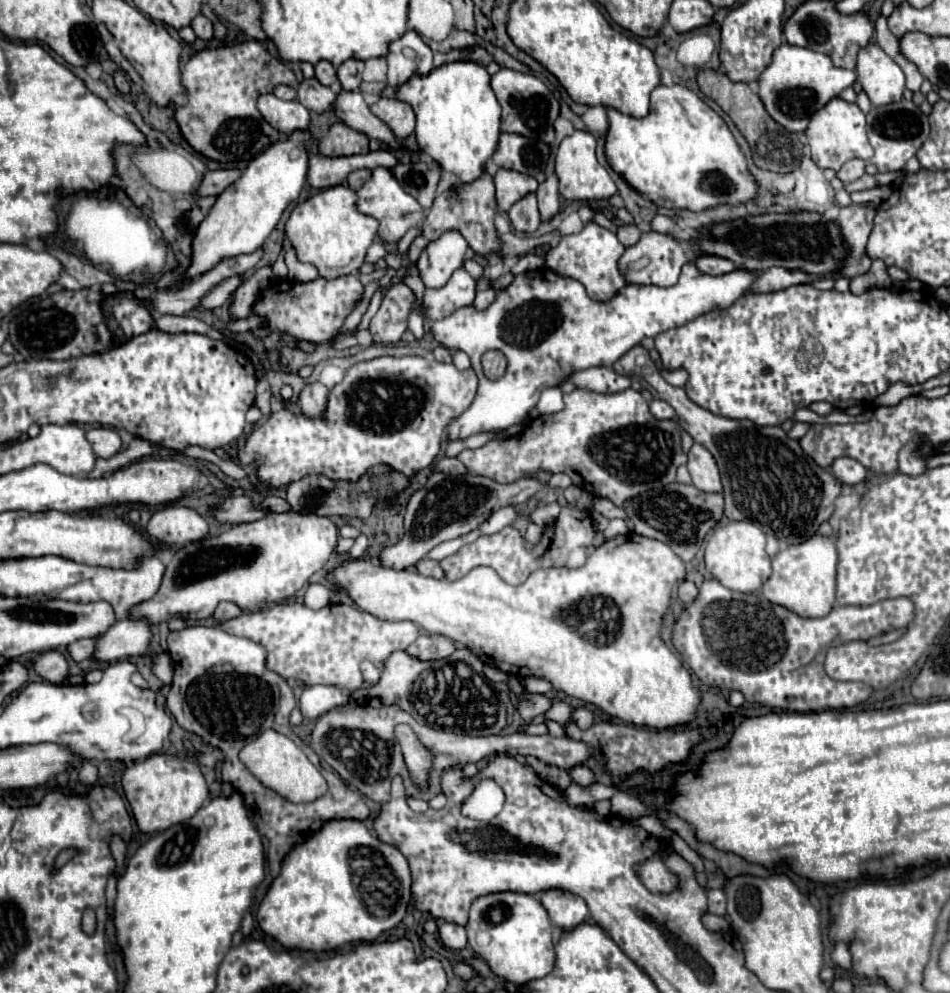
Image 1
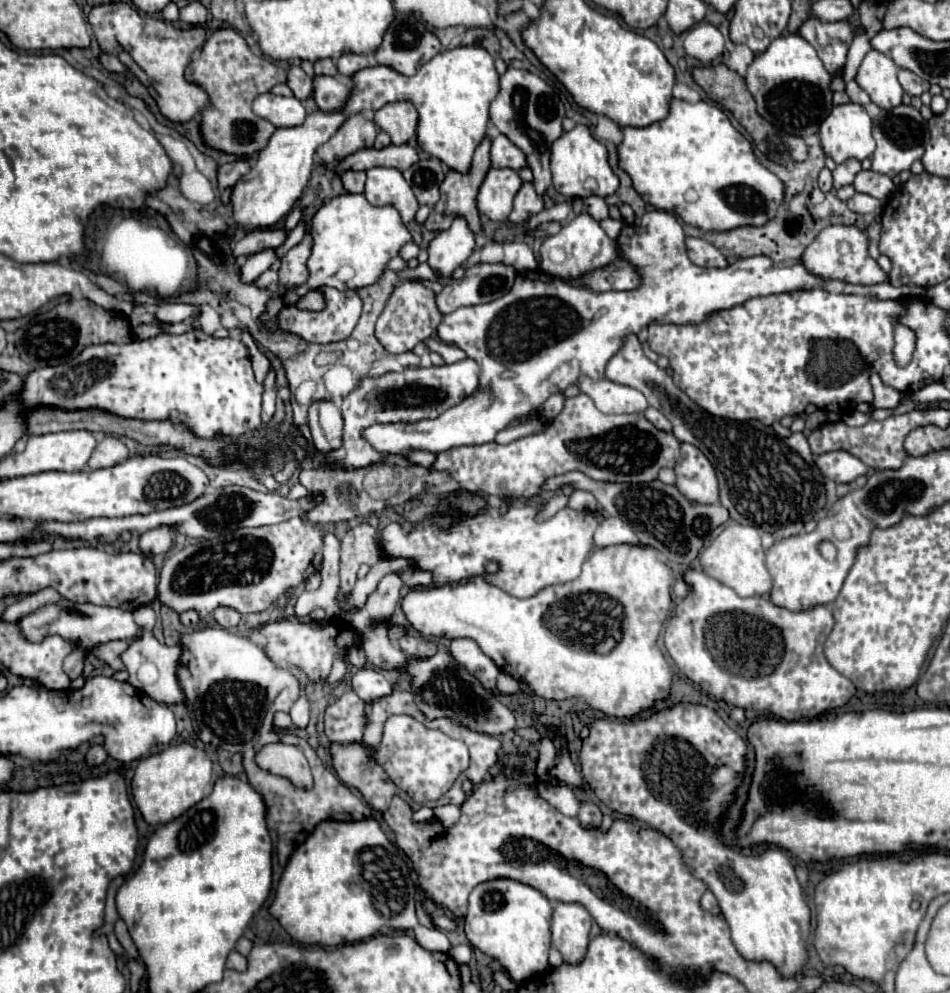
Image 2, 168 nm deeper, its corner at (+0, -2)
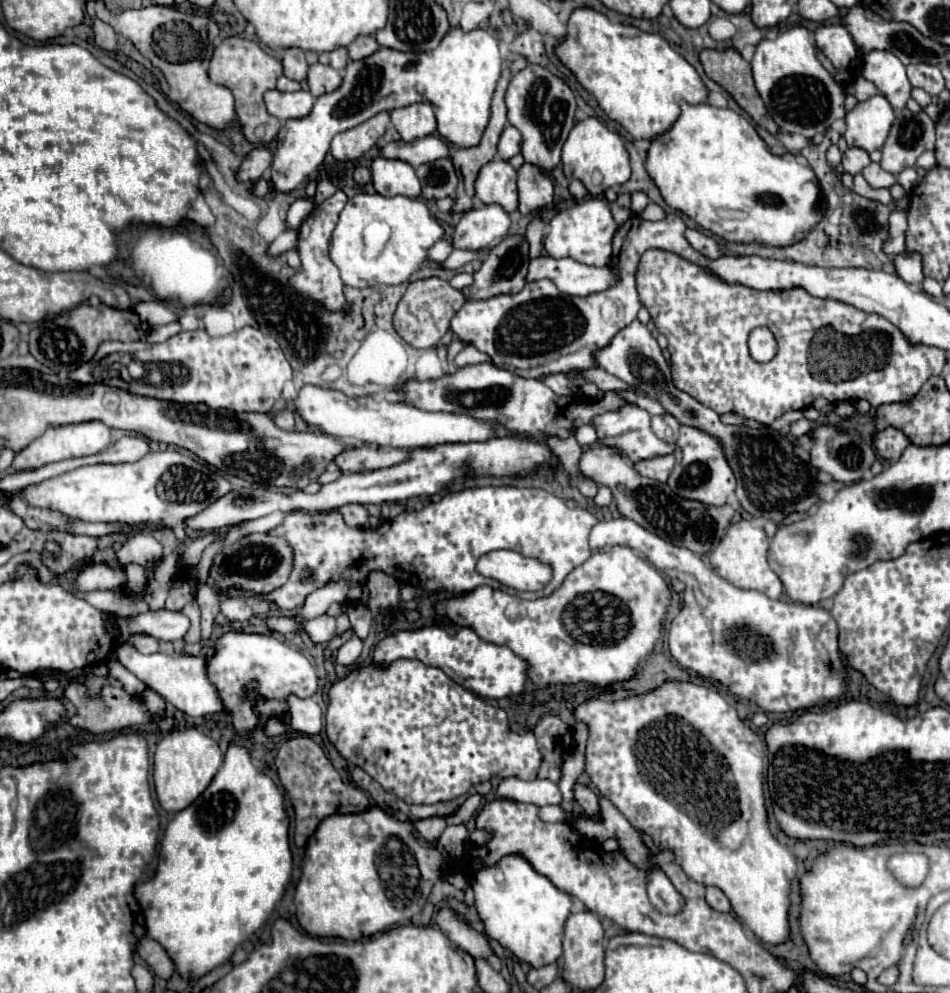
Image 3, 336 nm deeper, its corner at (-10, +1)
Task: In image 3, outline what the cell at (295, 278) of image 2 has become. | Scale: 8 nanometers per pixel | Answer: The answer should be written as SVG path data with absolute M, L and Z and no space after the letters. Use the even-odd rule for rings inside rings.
M337 190L331 198L327 198L323 204L315 206L313 212L303 220L301 228L299 228L299 244L297 244L297 252L301 256L301 264L303 264L303 272L297 272L291 278L291 286L307 298L319 300L327 310L341 310L345 306L345 296L343 296L343 282L339 276L337 266L333 264L333 260L329 258L329 240L331 234L335 230L335 224L339 220L341 210L347 204L347 196L343 190Z

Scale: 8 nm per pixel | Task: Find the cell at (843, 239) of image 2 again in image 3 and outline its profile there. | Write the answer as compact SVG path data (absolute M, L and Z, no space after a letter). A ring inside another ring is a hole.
M901 252L895 256L895 268L897 274L911 286L921 286L925 280L923 276L923 262L919 252Z

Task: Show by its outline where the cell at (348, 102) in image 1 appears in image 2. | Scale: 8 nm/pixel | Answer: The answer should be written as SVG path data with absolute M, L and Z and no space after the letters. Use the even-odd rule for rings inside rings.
M315 77L313 99L321 111L327 111L327 113L343 111L345 103L349 101L349 95L351 95L349 83L337 77Z

